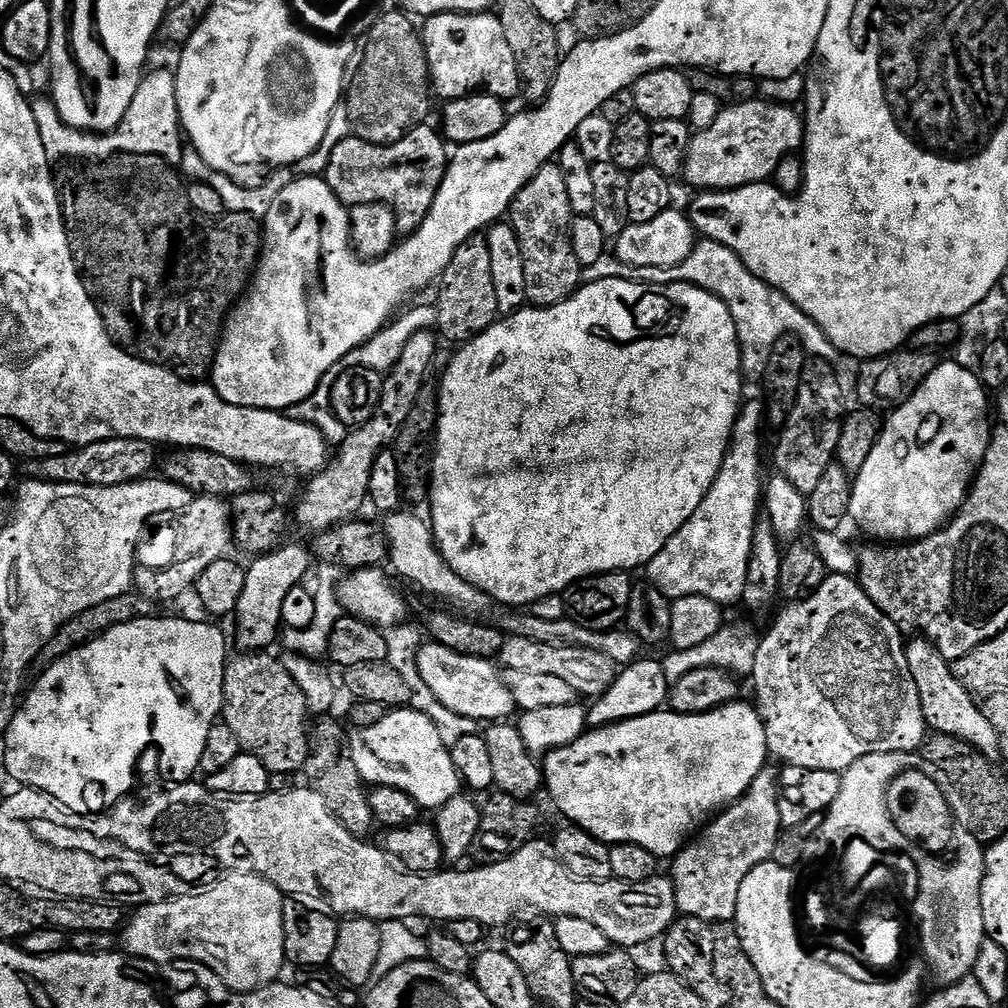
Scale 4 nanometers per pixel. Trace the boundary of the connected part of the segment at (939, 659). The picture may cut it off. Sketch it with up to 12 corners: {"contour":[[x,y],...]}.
{"contour":[[909,639],[906,662],[925,725],[1001,759],[990,726],[931,640]]}

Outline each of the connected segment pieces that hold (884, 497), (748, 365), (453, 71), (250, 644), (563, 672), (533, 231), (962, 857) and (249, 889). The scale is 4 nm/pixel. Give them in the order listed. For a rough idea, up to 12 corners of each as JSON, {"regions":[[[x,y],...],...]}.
{"regions":[[[937,363],[884,420],[851,519],[876,542],[956,515],[988,449],[979,375]],[[697,243],[661,284],[693,284],[726,302],[745,377],[763,377],[778,338],[809,357],[837,350],[788,296],[742,258]],[[491,11],[429,16],[422,35],[441,101],[521,91]],[[284,542],[247,565],[234,613],[241,653],[271,649],[282,604],[314,563]],[[505,639],[498,660],[554,674],[581,697],[602,695],[618,665],[593,648]],[[544,164],[514,198],[529,305],[581,287],[570,194]],[[954,824],[956,854],[922,854],[919,903],[931,979],[973,973],[986,939],[985,849]],[[225,874],[142,904],[122,948],[204,964],[231,992],[281,979],[285,895]]]}

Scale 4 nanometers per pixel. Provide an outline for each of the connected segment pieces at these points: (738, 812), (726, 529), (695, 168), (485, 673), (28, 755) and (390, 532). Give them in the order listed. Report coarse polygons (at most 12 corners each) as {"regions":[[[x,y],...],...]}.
{"regions":[[[777,769],[676,853],[681,917],[735,921],[780,837]],[[763,403],[698,510],[646,565],[674,601],[739,605],[762,508]],[[757,98],[696,132],[696,190],[771,181],[799,153],[804,118]],[[424,642],[418,674],[454,714],[504,722],[517,711],[501,669]],[[163,614],[39,673],[3,733],[17,785],[102,811],[151,744],[191,781],[224,636]],[[390,512],[382,527],[397,577],[458,610],[494,601],[466,582],[425,517]]]}

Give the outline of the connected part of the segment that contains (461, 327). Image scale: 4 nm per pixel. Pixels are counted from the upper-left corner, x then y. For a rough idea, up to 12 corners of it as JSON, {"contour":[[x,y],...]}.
{"contour":[[470,237],[440,275],[439,335],[463,345],[498,319],[490,246]]}

